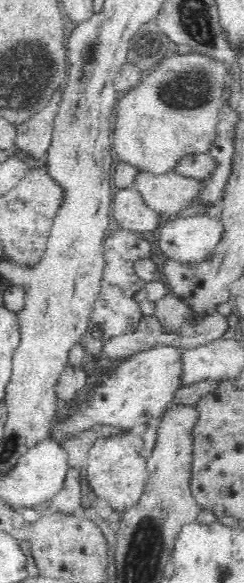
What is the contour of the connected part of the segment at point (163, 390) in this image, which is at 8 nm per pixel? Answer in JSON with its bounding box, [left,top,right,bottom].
[69,344,184,429]

